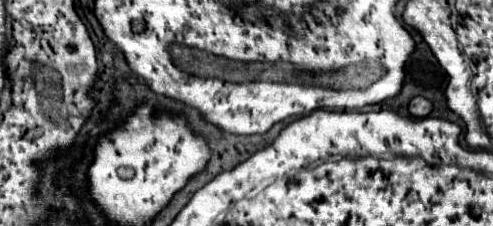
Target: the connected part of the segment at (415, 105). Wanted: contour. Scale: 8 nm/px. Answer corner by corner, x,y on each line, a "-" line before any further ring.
413,97
409,101
409,113
413,117
427,117
431,113
431,101
425,97

